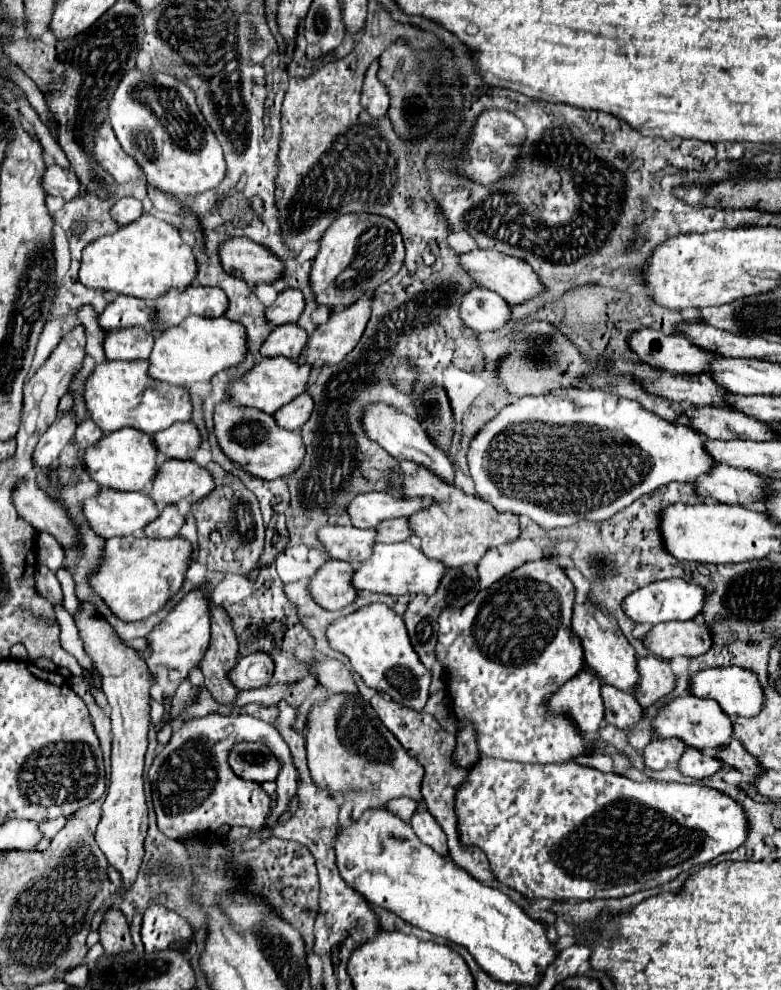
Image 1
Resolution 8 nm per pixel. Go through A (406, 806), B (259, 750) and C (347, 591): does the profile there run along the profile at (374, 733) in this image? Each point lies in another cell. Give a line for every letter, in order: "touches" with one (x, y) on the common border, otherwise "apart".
A: touches (402, 797)
B: apart
C: apart

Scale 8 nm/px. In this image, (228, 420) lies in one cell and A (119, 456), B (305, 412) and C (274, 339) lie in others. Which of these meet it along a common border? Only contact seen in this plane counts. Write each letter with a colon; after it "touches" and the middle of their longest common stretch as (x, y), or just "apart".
A: apart
B: touches (284, 427)
C: apart

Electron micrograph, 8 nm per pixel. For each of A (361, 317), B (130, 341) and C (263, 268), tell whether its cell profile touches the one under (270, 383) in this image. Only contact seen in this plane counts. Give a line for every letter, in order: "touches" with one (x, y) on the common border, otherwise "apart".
A: touches (304, 362)
B: apart
C: apart

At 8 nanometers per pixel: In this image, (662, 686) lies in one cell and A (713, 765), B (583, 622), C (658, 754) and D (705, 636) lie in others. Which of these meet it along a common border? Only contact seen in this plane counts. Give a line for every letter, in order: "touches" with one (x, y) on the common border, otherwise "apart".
A: apart
B: touches (638, 674)
C: apart
D: touches (660, 657)

